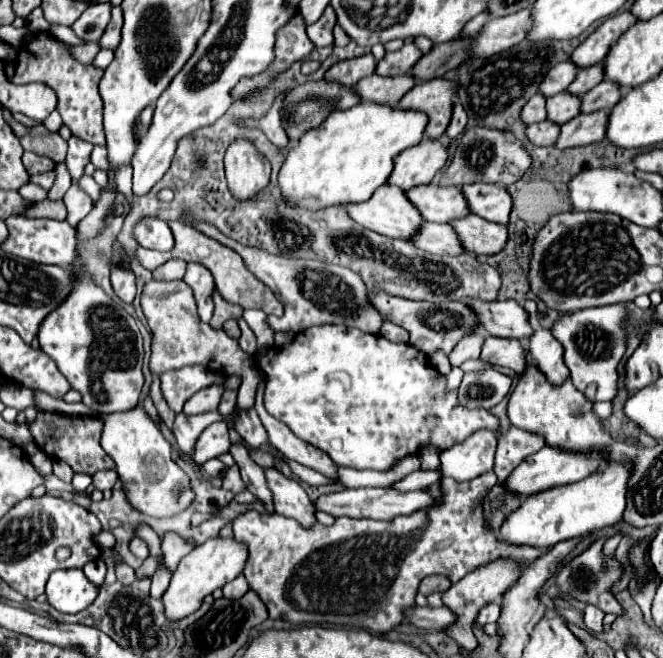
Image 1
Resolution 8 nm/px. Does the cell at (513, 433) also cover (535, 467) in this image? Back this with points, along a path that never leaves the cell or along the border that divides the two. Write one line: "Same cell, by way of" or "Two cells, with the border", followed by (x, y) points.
Two cells, with the border (502, 482), (507, 479), (515, 467), (518, 467), (526, 458), (530, 458), (531, 455), (537, 453), (539, 449), (544, 447), (544, 444)

